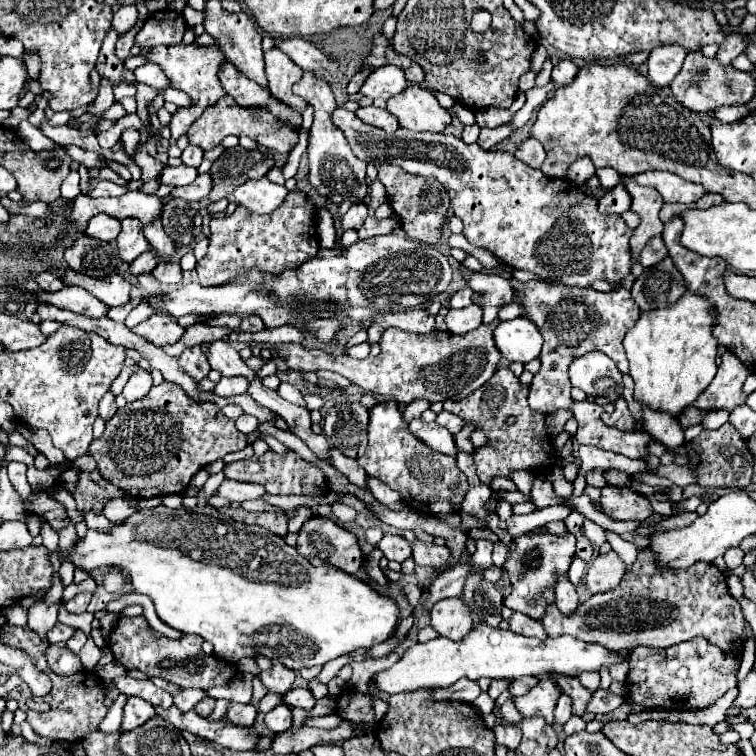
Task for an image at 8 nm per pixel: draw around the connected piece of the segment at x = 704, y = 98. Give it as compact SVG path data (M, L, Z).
M689 52L681 72L671 82L671 94L691 112L709 114L719 106L747 104L755 94L755 78L749 72L735 70L733 66L723 68L715 58L703 56L703 52Z

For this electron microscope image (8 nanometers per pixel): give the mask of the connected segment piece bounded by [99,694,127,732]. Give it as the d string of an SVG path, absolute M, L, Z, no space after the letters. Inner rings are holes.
M119 695L117 699L111 705L111 708L108 708L107 716L105 720L101 722L99 730L103 732L115 732L117 728L121 728L121 721L123 715L123 707L127 701L127 696Z

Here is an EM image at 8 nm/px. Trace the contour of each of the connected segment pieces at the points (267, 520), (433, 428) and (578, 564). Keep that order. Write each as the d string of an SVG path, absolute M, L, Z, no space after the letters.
M269 512L269 514L255 514L255 520L251 524L261 524L263 528L267 528L269 532L277 534L277 536L285 536L287 534L287 514L283 512Z
M415 418L411 424L409 424L409 430L419 436L427 446L431 446L433 450L437 452L443 452L447 456L455 456L457 454L457 446L455 446L455 440L453 436L449 434L447 428L439 426L437 422L431 422L431 424L425 424L421 418Z
M579 558L573 560L573 564L571 564L571 568L569 568L569 580L571 580L571 584L573 584L575 588L581 584L581 580L583 580L583 576L585 576L585 568L587 568L585 562L581 562Z

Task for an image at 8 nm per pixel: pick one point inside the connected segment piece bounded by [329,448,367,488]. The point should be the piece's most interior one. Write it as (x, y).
(356, 474)

